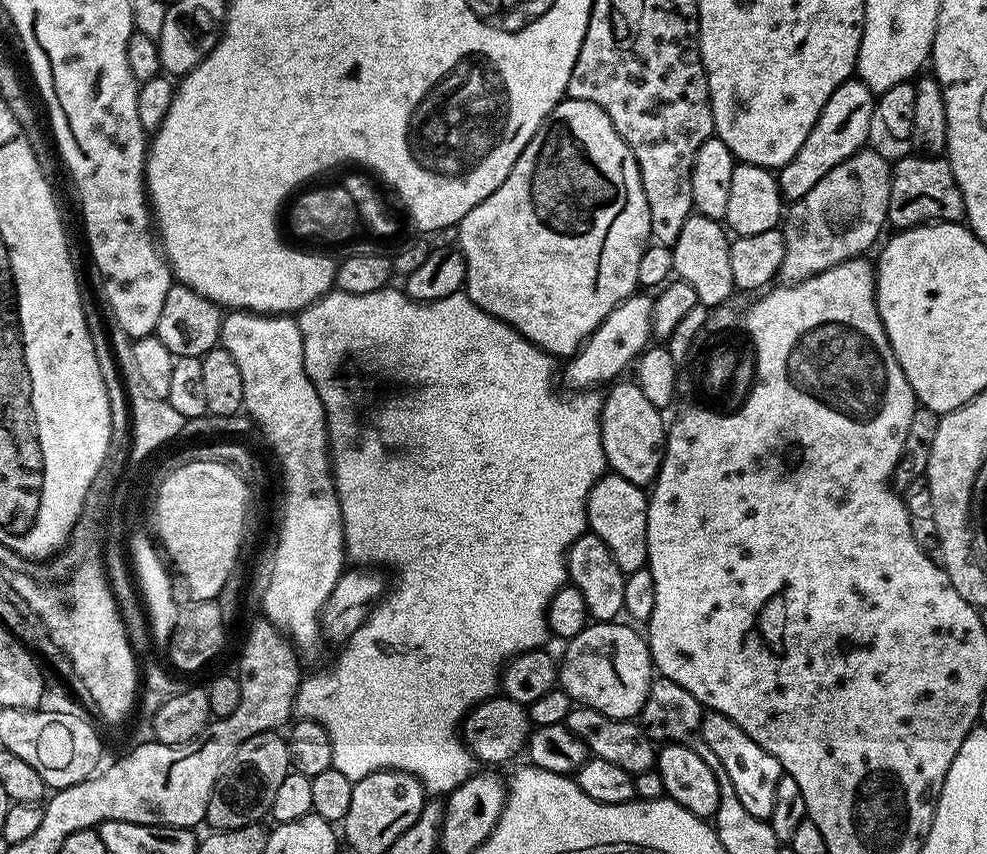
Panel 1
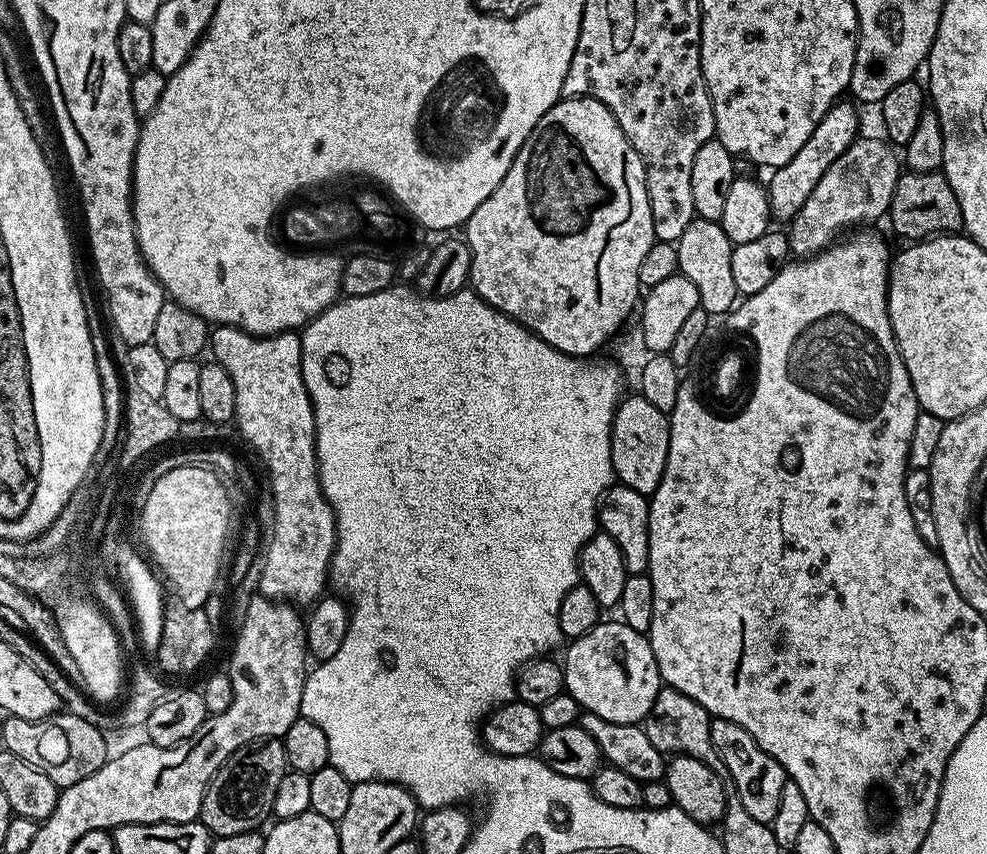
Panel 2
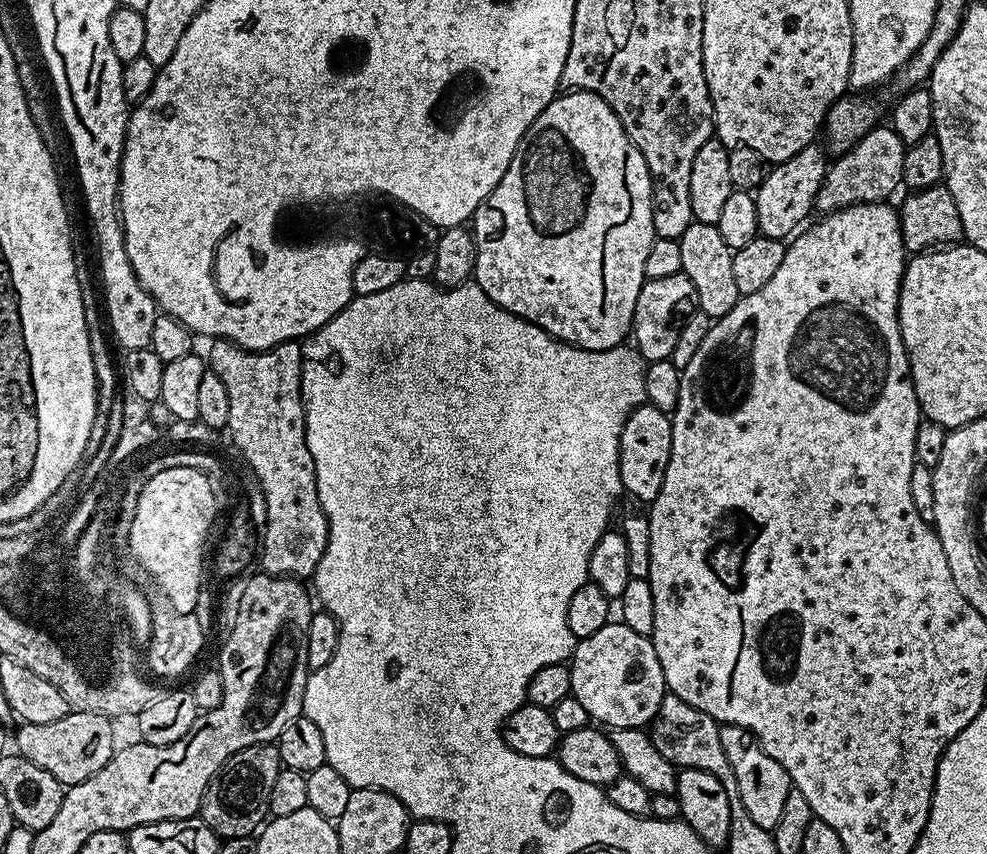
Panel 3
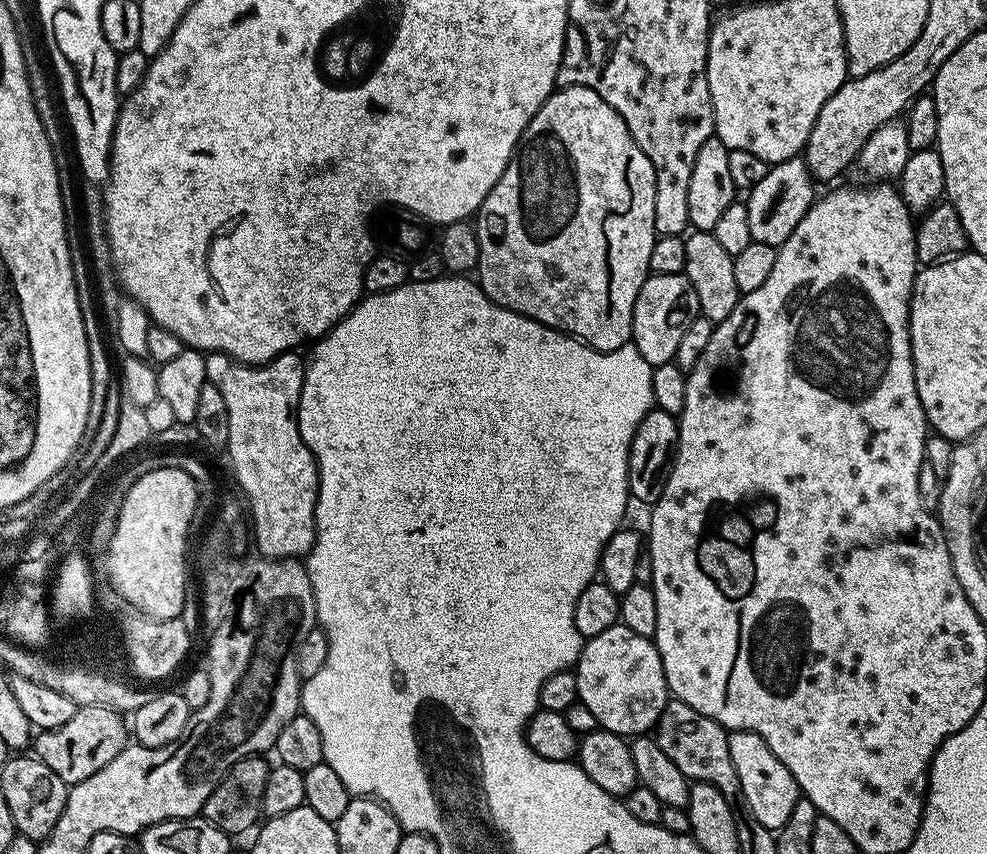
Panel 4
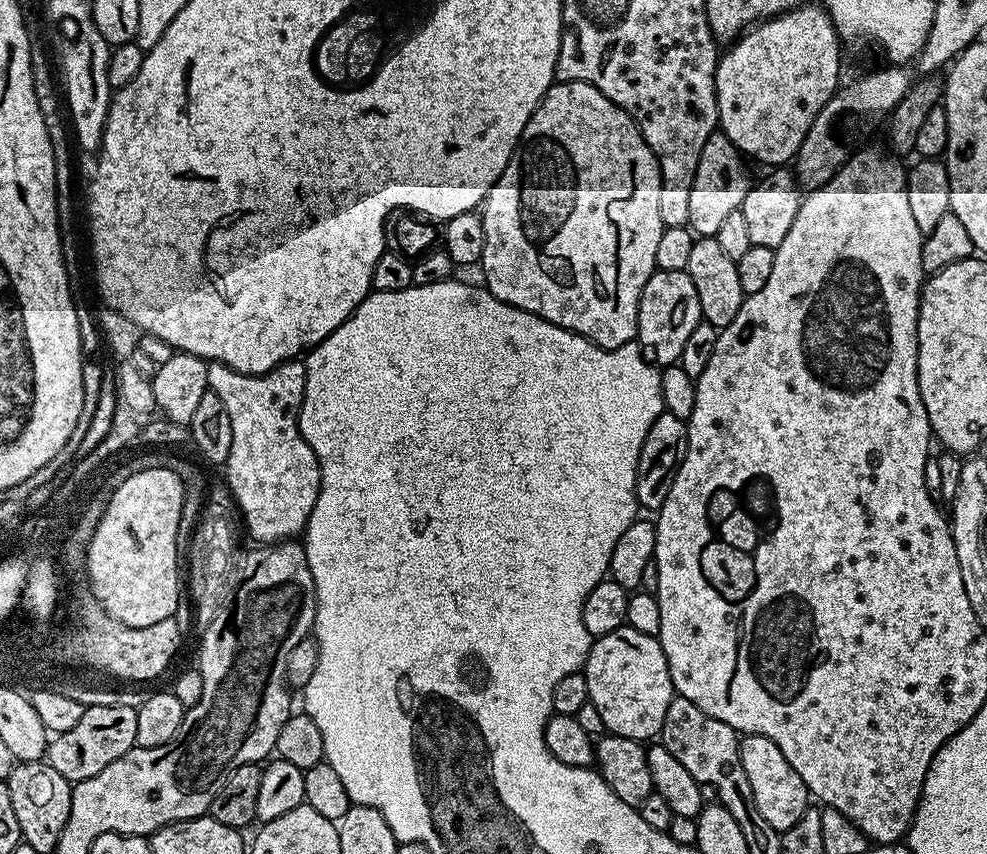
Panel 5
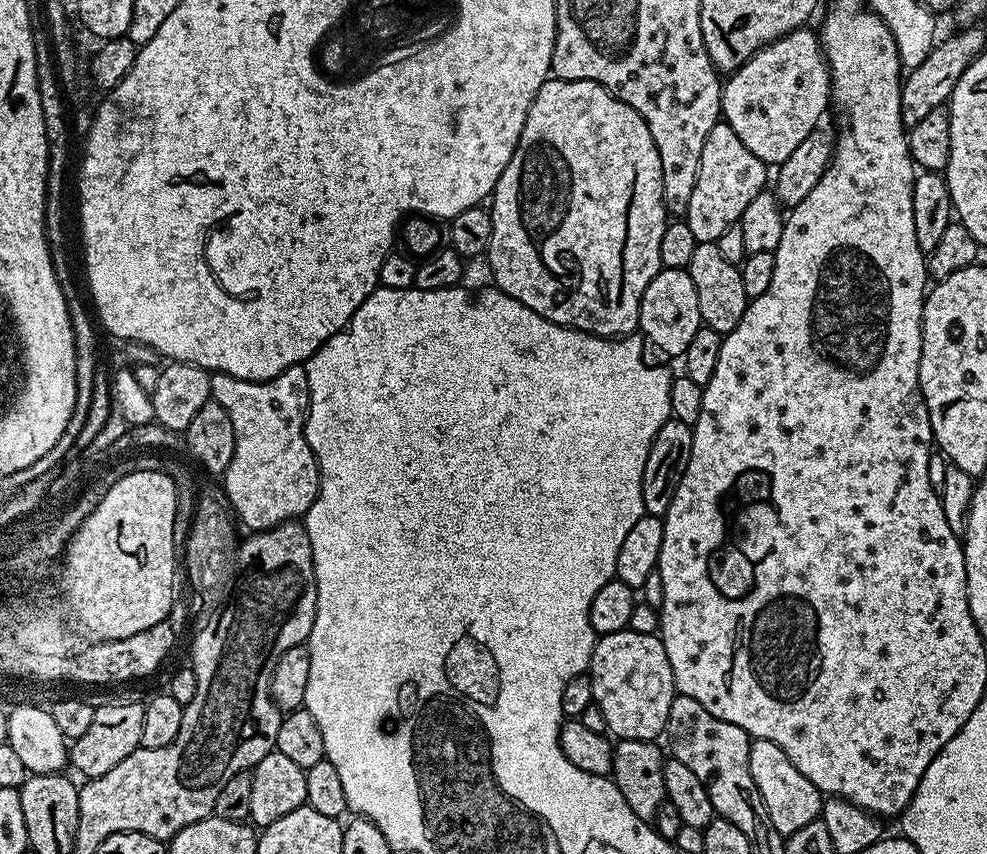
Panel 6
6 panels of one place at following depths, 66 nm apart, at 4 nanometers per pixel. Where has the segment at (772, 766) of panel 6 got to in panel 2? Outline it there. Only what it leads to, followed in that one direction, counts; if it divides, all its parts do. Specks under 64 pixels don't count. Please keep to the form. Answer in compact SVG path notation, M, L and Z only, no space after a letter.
M729 720L712 721L712 741L726 766L730 770L730 778L736 787L738 798L742 798L742 806L746 806L750 818L771 825L774 814L778 814L778 802L782 799L782 786L785 782L784 767L777 760L770 758L758 742L742 726Z

